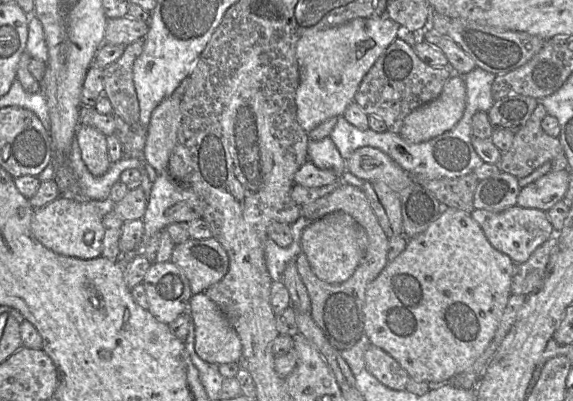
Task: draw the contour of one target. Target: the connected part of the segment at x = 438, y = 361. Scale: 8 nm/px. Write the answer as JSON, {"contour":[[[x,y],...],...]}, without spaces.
{"contour":[[[442,207],[439,217],[424,232],[409,239],[405,250],[394,260],[388,261],[385,268],[368,286],[363,306],[364,333],[373,345],[392,356],[410,378],[427,382],[430,385],[448,383],[453,376],[471,367],[493,339],[511,295],[511,280],[515,265],[508,255],[498,251],[490,244],[480,225],[471,217],[470,213],[452,207]]]}

